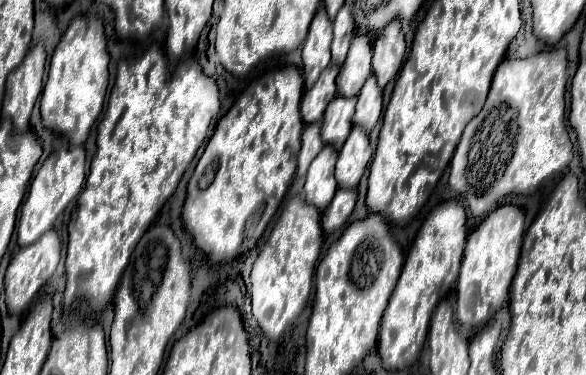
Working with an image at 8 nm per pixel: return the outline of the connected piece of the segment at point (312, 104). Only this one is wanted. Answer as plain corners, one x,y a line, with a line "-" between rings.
331,64
327,70
323,70
315,86
305,92
301,102
301,116
305,124
319,122
323,118
323,110
327,108
327,102
331,102
331,98
335,98
335,92
337,92
337,86
335,86
337,74
339,74
339,68

